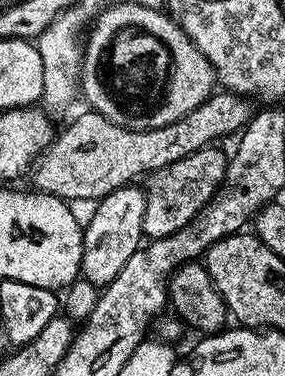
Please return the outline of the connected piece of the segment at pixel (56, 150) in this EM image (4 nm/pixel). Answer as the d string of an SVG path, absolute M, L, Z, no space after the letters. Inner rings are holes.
M225 90L215 91L196 110L184 114L176 122L168 126L160 126L152 130L132 130L131 128L121 128L116 126L108 118L104 118L93 110L85 110L66 129L59 131L55 135L54 141L46 147L45 152L34 161L32 171L28 180L31 180L33 187L39 192L47 192L53 196L59 196L61 200L75 202L74 200L90 200L97 202L105 198L108 194L115 192L117 188L127 187L137 176L145 177L147 174L159 172L161 168L167 168L172 162L180 162L188 154L192 154L201 148L211 147L221 136L233 137L241 133L246 127L252 115L251 101L245 96L239 96L236 92Z

